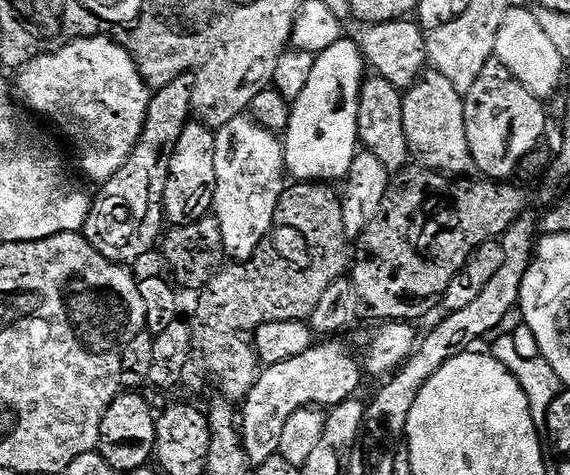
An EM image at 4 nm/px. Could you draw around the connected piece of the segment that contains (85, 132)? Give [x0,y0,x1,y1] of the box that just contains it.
[16,36,152,184]

